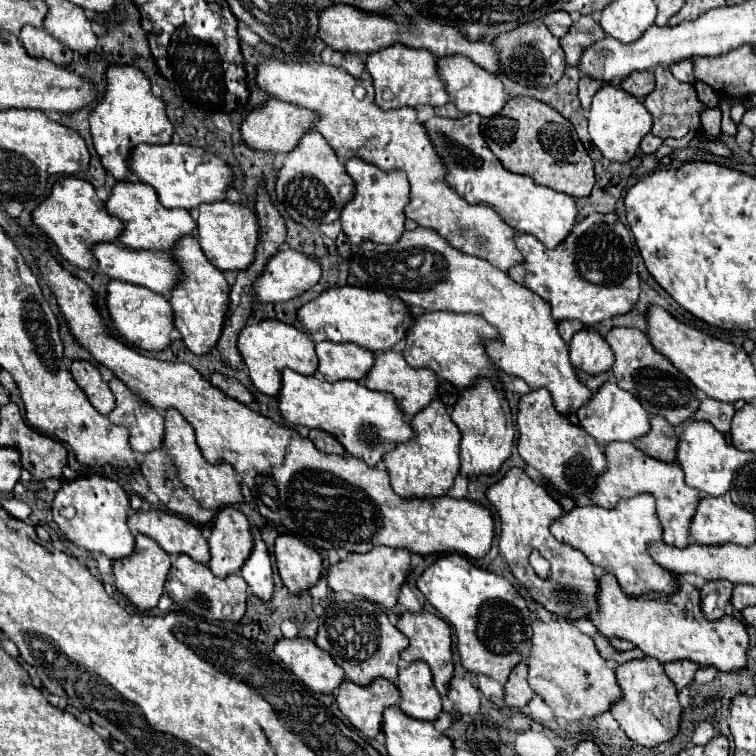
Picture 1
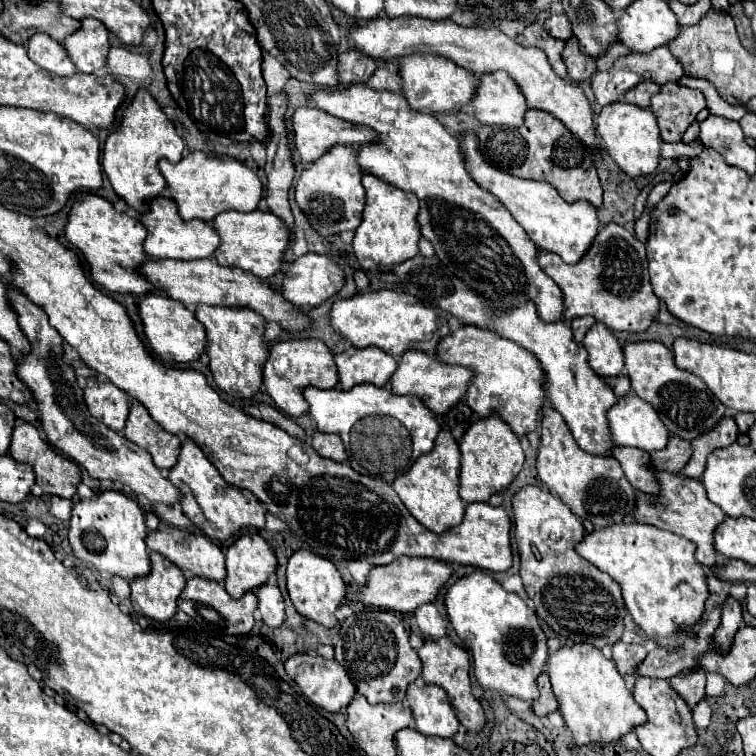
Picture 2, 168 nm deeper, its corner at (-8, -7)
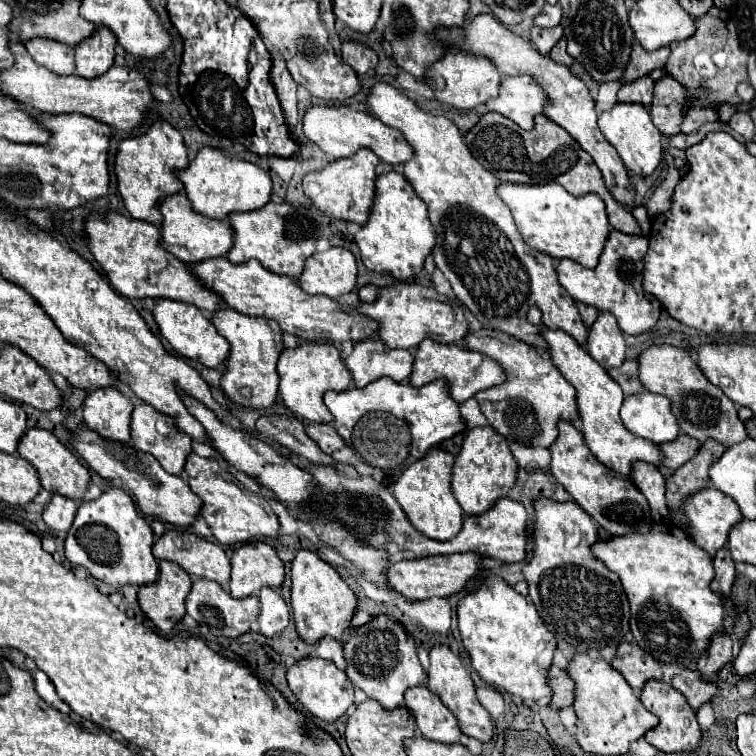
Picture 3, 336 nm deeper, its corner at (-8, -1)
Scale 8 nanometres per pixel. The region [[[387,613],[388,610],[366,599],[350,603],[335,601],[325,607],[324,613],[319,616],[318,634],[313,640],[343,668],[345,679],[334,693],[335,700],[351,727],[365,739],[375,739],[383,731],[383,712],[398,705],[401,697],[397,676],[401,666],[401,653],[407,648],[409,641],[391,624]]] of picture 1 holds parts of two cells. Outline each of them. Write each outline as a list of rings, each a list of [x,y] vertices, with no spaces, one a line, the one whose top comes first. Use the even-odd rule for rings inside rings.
[[[363,600],[350,603],[335,601],[319,616],[317,636],[313,640],[318,647],[328,652],[345,672],[345,679],[360,687],[368,687],[376,679],[397,683],[401,666],[401,653],[409,645],[406,636],[391,624],[388,610],[379,604]]]
[[[344,679],[334,695],[340,712],[350,721],[351,727],[359,731],[365,739],[375,739],[379,732],[383,731],[383,712],[398,705],[401,697],[397,683],[384,679],[376,679],[368,687],[360,687]]]

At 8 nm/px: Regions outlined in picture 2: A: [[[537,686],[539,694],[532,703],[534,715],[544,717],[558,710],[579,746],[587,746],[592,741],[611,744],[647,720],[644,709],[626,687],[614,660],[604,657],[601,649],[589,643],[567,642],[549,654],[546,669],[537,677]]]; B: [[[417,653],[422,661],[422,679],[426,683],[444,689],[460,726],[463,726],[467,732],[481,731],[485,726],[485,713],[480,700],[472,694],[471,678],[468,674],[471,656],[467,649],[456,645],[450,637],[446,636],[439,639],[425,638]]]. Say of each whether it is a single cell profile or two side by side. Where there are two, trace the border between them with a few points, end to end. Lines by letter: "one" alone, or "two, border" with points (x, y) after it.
A: two, border (545, 670), (552, 690), (558, 709)
B: one

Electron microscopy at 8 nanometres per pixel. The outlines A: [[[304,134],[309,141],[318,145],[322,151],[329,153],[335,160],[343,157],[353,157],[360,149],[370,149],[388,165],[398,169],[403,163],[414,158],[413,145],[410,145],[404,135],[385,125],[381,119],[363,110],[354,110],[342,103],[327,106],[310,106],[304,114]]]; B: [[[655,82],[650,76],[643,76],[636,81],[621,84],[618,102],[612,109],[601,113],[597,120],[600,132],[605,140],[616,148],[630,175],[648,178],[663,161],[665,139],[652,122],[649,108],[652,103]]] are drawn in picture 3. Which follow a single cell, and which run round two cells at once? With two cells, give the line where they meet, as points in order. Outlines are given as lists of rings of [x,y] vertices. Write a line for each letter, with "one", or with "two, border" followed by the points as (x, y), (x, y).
A: one
B: two, border (618, 102), (639, 102), (648, 108)

